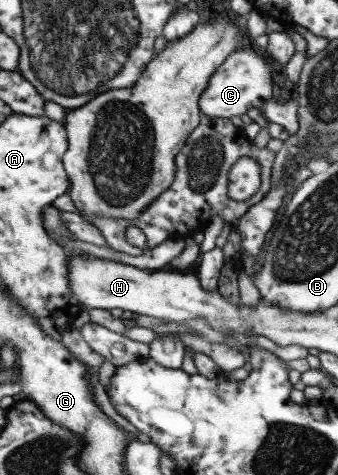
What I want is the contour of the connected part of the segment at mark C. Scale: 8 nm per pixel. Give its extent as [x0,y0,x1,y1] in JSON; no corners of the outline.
[198,45,273,118]

